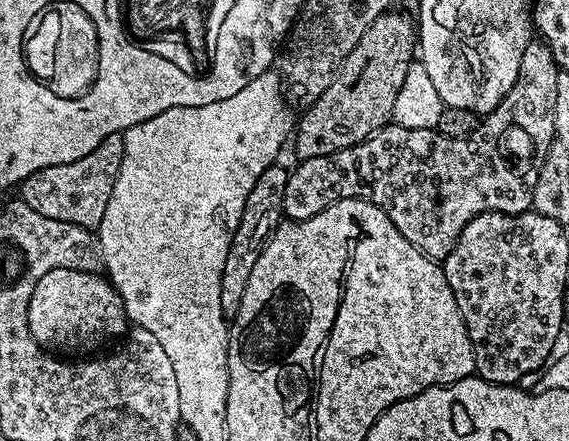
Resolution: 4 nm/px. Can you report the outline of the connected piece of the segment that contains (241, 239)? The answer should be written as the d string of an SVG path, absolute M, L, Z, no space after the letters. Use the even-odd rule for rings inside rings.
M276 163L261 171L257 183L253 183L253 191L249 191L245 199L245 211L241 211L241 223L237 223L233 243L229 243L229 255L225 255L225 271L221 271L221 311L228 319L234 319L237 315L241 295L245 295L245 287L249 284L249 275L253 275L253 267L267 245L267 240L271 238L271 232L284 220L283 200L288 170L281 166Z

